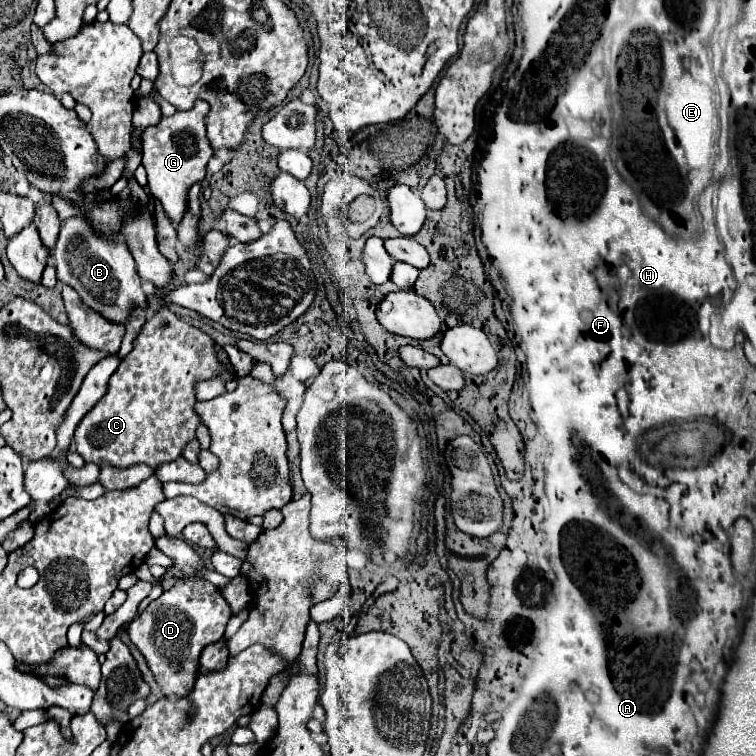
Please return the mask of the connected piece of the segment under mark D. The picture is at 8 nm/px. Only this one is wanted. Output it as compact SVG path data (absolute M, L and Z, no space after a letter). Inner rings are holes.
M191 578L191 582L175 582L129 624L129 640L143 654L165 698L187 698L191 694L199 676L199 656L207 644L223 638L229 616L231 608L221 592L209 582Z

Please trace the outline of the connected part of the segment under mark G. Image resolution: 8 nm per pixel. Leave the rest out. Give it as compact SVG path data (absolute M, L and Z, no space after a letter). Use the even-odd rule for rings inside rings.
M199 100L191 110L175 112L169 118L161 118L159 124L149 126L143 132L143 166L147 170L147 188L157 198L173 224L183 218L187 208L187 190L191 184L205 178L207 160L213 156L213 148L205 136L205 114L209 104Z

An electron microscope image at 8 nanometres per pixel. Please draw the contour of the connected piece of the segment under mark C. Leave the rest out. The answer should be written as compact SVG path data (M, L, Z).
M161 308L143 326L143 332L135 340L133 352L129 352L121 360L121 366L109 380L107 394L79 422L75 430L77 454L85 462L93 462L97 466L109 464L115 468L129 468L135 464L147 464L153 470L163 462L173 462L175 458L179 458L185 444L189 440L195 440L195 428L201 424L199 416L193 410L193 406L197 404L193 390L195 382L213 376L221 376L223 380L231 378L231 374L225 372L223 366L219 364L213 346L215 342L207 334L181 322L169 308Z

